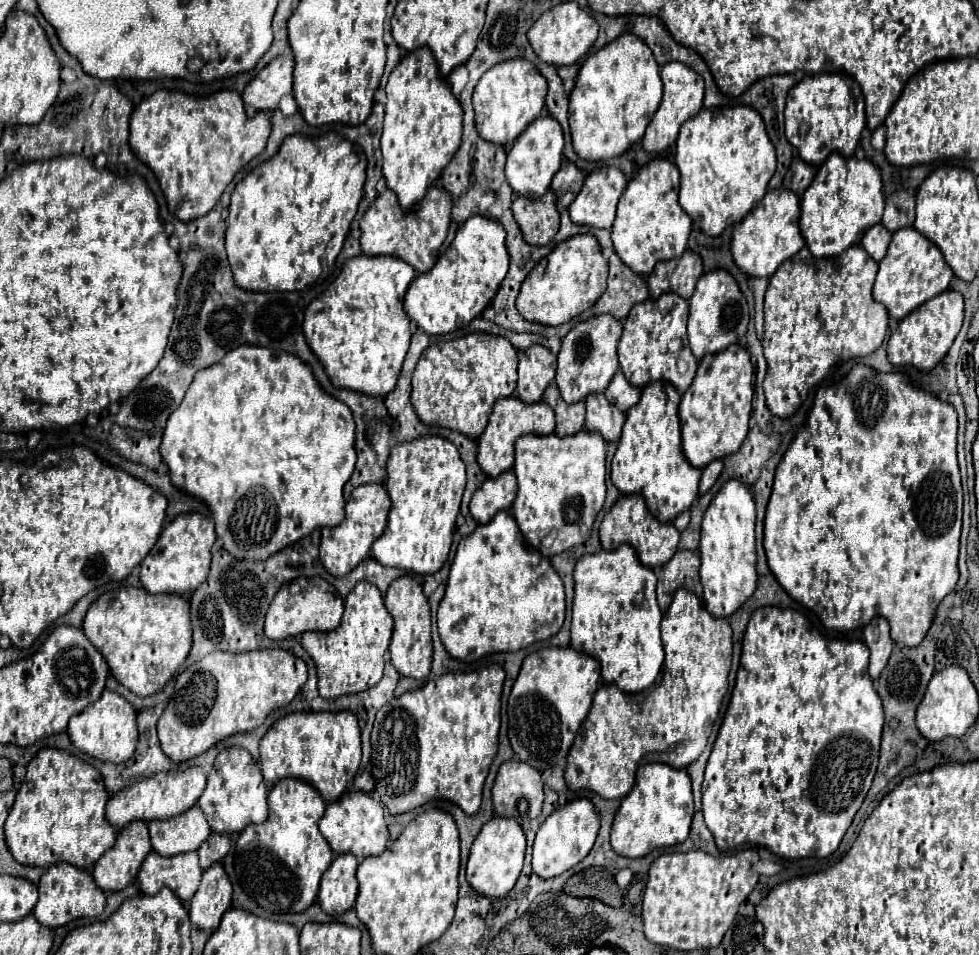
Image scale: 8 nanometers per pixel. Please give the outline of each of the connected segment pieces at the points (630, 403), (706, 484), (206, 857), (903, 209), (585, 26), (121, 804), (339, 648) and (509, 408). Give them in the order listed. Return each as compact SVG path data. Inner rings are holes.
M620 371L612 377L612 381L610 381L608 389L604 391L604 395L606 395L606 399L610 399L610 403L614 403L620 411L628 411L630 407L634 407L634 405L640 401L640 389L634 387L634 385L630 385Z
M714 461L714 463L710 463L710 465L706 465L706 467L702 469L700 493L706 493L706 491L714 485L714 481L716 481L718 475L720 475L720 471L722 471L722 461Z
M212 833L198 849L200 855L200 867L208 869L212 863L218 863L224 859L224 855L230 849L230 835L216 835Z
M898 191L886 197L882 225L892 233L914 223L914 197L908 191Z
M574 1L560 3L556 7L552 7L550 11L542 13L528 31L528 41L530 41L532 49L536 51L536 55L544 63L552 63L556 67L576 63L594 45L596 37L598 37L598 23L586 11L582 11L578 7L578 3L574 3Z
M188 767L184 771L166 771L162 775L150 775L150 779L138 779L138 783L132 783L130 787L124 787L118 791L118 795L112 795L106 803L106 819L116 827L122 829L126 823L134 819L170 819L186 809L194 807L200 799L202 791L206 787L206 775L202 767Z
M356 583L346 597L342 623L328 633L304 633L302 647L312 657L318 671L318 689L324 699L336 699L348 693L360 693L382 679L394 619L386 611L384 599L372 583Z
M504 397L494 403L494 409L490 413L490 421L484 429L484 433L478 437L478 465L482 471L490 477L496 477L514 465L514 441L520 435L536 433L536 435L548 435L554 431L554 411L548 407L548 403L522 403L518 397Z

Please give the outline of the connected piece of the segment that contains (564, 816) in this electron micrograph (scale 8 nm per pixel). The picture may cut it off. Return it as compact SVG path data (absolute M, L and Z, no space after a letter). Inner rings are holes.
M576 799L558 807L538 829L532 851L532 869L542 879L556 877L570 867L578 865L592 849L594 839L600 829L600 817L590 799Z

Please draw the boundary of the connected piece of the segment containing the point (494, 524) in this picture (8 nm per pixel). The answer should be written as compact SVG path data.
M498 511L486 525L478 525L458 545L450 567L444 599L438 607L438 633L446 651L454 659L478 659L488 653L518 651L536 641L548 639L560 631L564 623L564 585L554 571L550 559L538 555L526 545L518 531L516 519L508 511Z

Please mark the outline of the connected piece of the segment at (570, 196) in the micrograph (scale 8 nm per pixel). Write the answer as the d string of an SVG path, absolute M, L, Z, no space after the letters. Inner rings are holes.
M564 161L558 169L558 175L552 179L552 191L558 195L558 211L568 209L568 205L578 195L584 183L584 173L570 161Z

